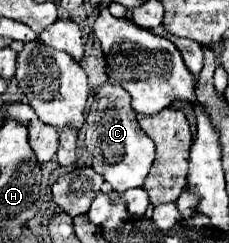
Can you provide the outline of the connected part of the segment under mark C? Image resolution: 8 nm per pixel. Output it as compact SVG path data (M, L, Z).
M105 83L95 95L85 123L87 123L85 145L91 155L93 169L115 191L127 191L131 187L141 187L155 159L155 145L139 127L135 119L135 111L131 107L129 93L121 85Z

